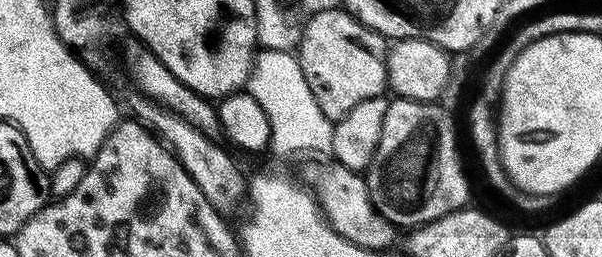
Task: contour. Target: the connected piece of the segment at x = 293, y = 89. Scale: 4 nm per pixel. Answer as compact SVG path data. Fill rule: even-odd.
M273 49L257 52L252 74L248 76L246 91L262 105L269 117L272 137L270 149L280 157L291 153L320 153L332 148L334 122L318 107L314 91L300 66L299 56Z

